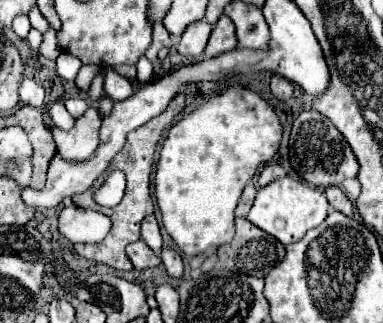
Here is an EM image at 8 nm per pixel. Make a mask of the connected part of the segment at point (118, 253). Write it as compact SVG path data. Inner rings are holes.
M176 95L168 109L164 113L160 113L156 119L150 119L144 127L138 127L136 131L132 131L126 139L126 145L122 147L122 151L116 155L116 159L112 159L112 163L108 165L108 169L122 169L126 173L126 193L124 193L124 199L122 203L118 203L114 209L106 209L106 207L100 207L92 201L92 189L90 191L84 191L82 195L74 195L72 201L80 207L88 207L88 209L94 209L94 211L102 211L104 215L108 215L112 219L112 229L110 233L102 239L102 243L94 243L94 245L84 245L84 243L76 243L74 245L74 251L80 255L80 257L86 257L86 259L92 259L92 261L98 261L98 263L104 263L104 265L110 265L114 269L120 269L120 271L130 271L132 269L132 263L126 255L126 245L128 243L134 243L140 239L140 221L150 215L154 211L152 207L152 199L150 199L150 173L152 173L152 165L154 165L154 151L156 151L156 143L160 141L162 137L162 131L168 129L176 115L182 111L184 107L184 95Z

